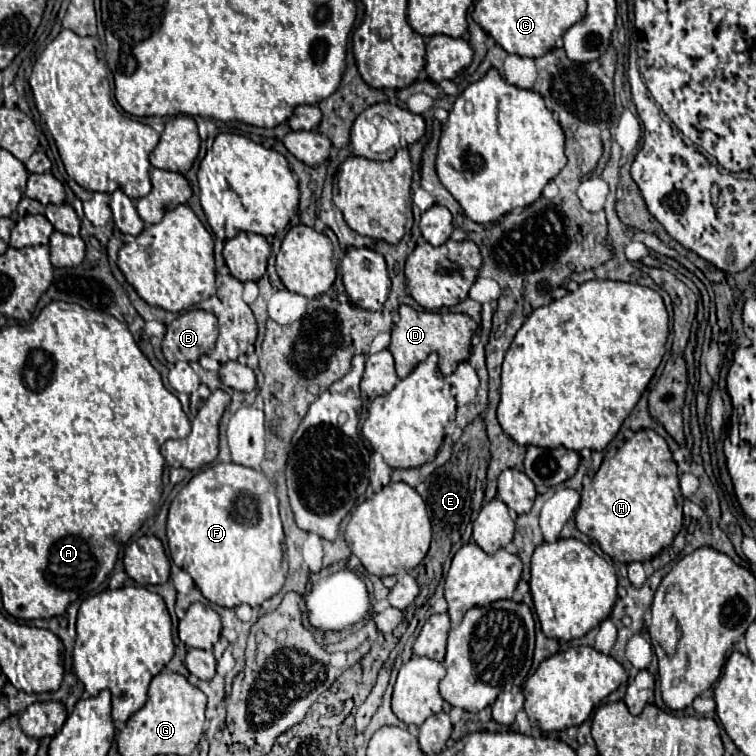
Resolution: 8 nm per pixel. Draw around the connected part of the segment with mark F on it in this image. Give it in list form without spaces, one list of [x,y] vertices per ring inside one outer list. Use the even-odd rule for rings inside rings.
[[[235,462],[215,464],[195,474],[171,502],[167,518],[169,554],[173,562],[193,578],[193,582],[209,602],[225,608],[239,604],[257,608],[263,600],[273,598],[282,589],[288,573],[286,567],[282,572],[285,534],[277,506],[279,500],[275,486],[265,478],[263,472],[245,468]]]

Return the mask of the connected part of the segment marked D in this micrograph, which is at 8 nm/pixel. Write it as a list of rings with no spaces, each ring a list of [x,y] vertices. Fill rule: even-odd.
[[[401,306],[399,308],[399,322],[391,330],[391,344],[389,344],[389,352],[395,358],[397,376],[405,378],[431,352],[437,352],[437,356],[439,356],[441,374],[449,376],[459,362],[469,358],[471,336],[475,334],[475,330],[477,330],[477,324],[467,314],[417,312],[411,306]]]

